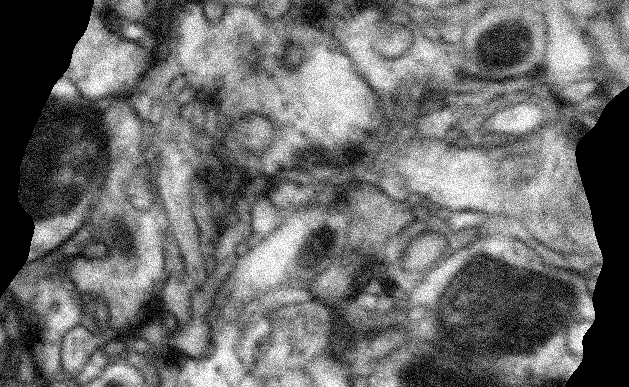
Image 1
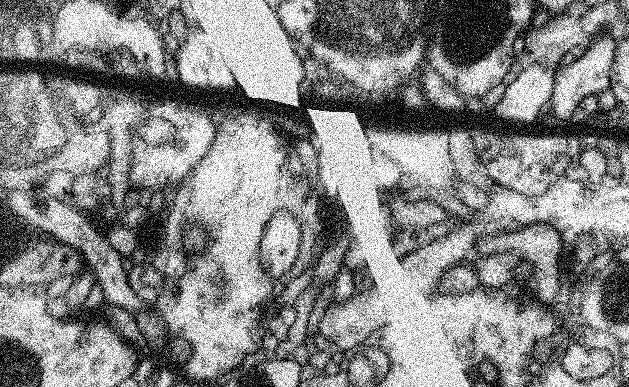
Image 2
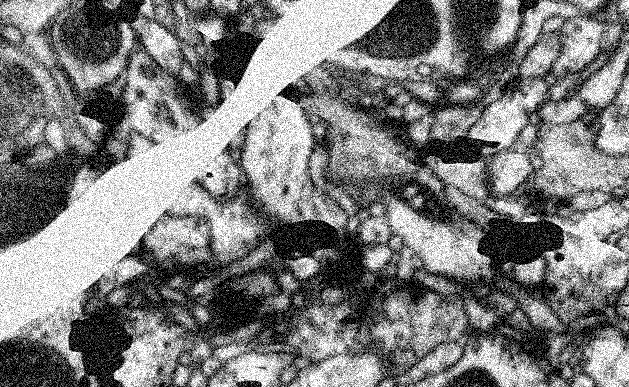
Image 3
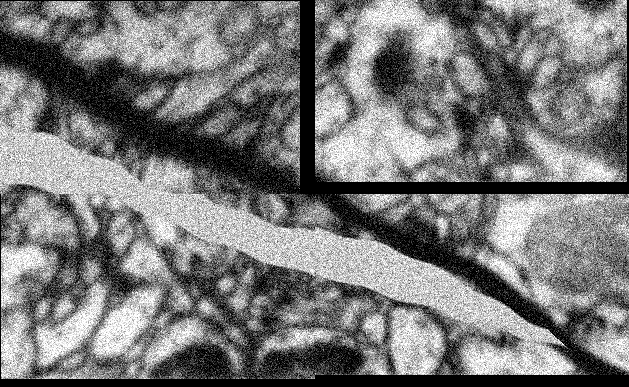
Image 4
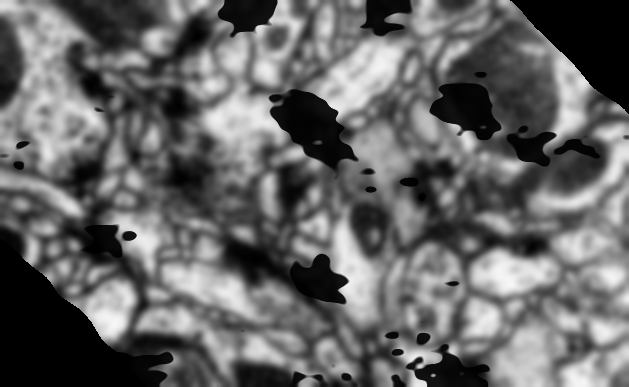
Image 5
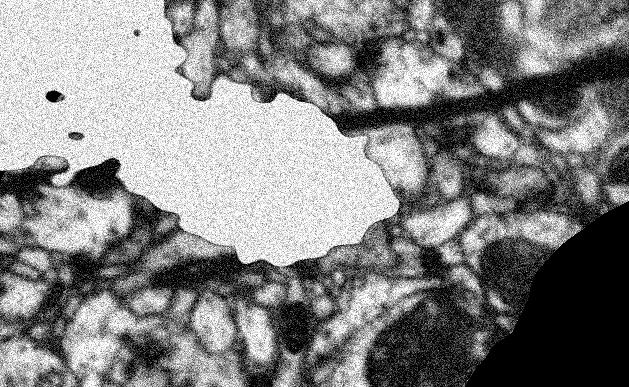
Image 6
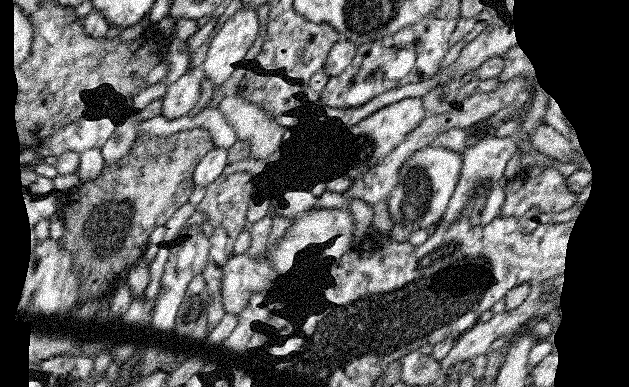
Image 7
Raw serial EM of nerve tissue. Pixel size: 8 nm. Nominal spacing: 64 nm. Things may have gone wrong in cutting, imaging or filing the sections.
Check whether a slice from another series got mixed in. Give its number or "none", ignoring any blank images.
7

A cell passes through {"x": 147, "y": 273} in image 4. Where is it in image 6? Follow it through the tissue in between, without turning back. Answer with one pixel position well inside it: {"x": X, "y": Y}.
{"x": 210, "y": 318}

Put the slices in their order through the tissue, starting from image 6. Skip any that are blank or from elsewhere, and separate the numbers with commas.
6, 3, 5, 1, 2, 4

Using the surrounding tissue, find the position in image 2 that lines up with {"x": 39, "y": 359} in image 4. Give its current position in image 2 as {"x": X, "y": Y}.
{"x": 603, "y": 60}

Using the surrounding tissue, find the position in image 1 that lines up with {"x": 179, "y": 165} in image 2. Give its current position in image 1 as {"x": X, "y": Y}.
{"x": 356, "y": 45}

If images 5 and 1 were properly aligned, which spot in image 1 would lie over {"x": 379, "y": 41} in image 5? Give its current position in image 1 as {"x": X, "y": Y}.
{"x": 478, "y": 169}

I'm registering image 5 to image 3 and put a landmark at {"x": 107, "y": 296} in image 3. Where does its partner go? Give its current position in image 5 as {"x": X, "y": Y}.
{"x": 103, "y": 63}

